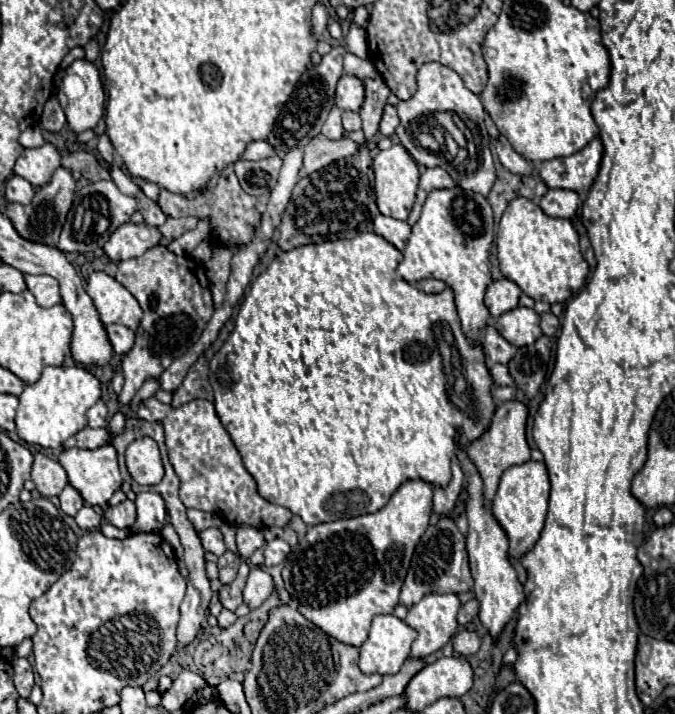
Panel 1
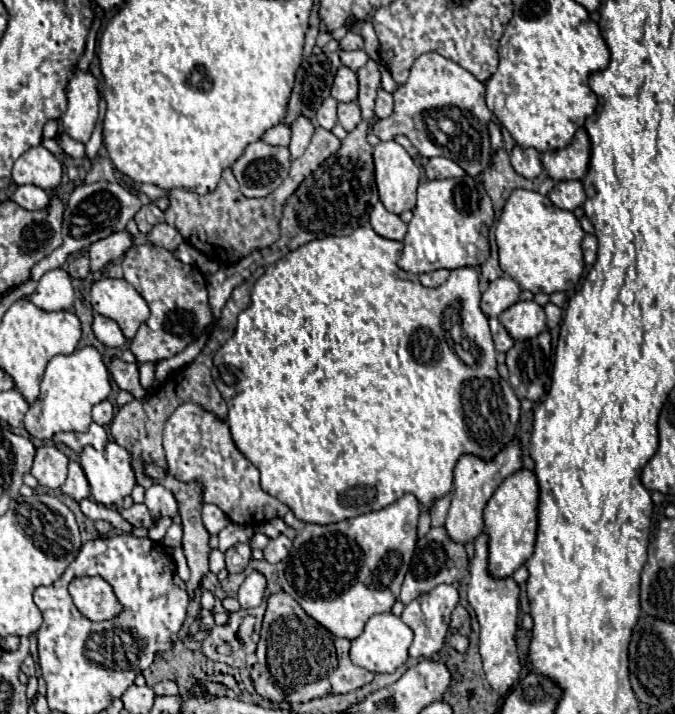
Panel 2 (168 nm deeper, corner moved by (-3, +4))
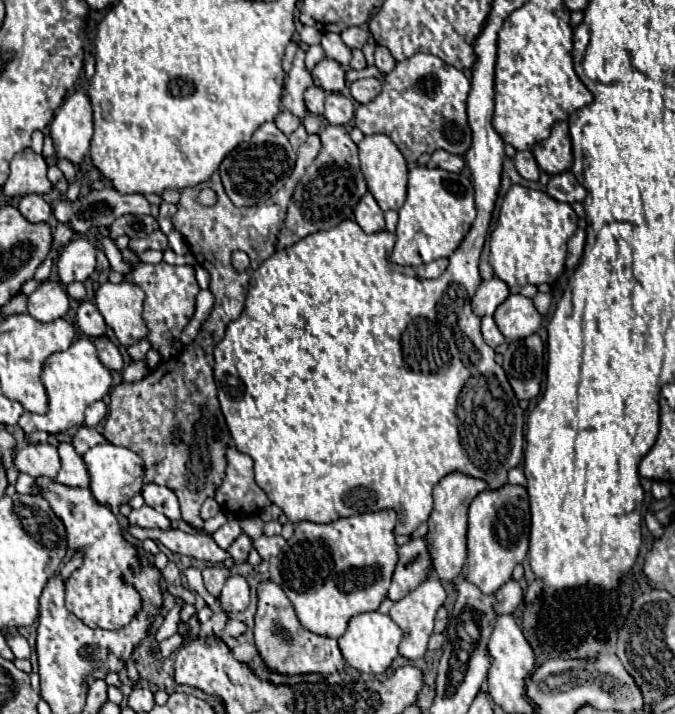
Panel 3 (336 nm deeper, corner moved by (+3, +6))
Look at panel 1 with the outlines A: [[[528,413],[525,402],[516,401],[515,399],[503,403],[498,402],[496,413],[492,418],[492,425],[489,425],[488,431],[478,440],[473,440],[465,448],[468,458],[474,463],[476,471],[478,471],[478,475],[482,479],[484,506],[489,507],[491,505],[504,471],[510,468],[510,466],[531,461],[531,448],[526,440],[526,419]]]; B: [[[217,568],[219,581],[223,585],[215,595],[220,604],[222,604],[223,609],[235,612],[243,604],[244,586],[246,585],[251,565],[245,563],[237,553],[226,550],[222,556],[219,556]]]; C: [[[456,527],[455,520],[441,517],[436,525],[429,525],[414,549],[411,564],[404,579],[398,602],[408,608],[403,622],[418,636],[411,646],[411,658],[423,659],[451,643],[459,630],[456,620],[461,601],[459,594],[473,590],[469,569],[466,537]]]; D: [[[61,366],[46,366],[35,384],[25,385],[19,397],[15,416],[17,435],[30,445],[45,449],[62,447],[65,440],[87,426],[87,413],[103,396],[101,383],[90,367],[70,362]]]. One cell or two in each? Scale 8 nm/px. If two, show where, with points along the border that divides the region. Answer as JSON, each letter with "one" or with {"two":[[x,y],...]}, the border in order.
{"A":"one","B":{"two":[[242,560],[232,581],[223,585]]},"C":{"two":[[457,595],[453,592],[426,593],[408,609]]},"D":"one"}

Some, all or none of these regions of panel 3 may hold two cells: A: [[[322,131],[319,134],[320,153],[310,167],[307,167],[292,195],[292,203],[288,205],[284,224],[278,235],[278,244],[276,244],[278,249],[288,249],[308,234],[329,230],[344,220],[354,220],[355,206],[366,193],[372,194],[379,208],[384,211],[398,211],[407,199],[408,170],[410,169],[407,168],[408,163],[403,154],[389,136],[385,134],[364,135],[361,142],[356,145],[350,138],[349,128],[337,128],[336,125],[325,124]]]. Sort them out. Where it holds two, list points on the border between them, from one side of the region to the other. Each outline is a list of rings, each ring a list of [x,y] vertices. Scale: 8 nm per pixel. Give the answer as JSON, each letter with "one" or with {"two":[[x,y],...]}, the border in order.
{"A":{"two":[[357,145],[356,151],[360,172],[364,177],[368,192]]}}

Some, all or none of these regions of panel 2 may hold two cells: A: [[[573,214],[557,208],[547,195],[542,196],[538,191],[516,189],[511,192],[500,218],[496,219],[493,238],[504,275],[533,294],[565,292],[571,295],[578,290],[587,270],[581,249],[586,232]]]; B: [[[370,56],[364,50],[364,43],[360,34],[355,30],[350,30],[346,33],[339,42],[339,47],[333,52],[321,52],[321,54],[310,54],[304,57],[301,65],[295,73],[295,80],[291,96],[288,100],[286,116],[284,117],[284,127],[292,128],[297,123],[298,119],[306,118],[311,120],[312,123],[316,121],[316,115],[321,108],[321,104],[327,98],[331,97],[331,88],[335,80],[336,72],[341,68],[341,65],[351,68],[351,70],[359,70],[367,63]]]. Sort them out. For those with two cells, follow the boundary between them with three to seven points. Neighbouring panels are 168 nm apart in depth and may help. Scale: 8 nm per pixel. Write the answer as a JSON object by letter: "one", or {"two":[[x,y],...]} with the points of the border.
{"A":"one","B":{"two":[[363,49],[345,50],[339,56],[342,64]]}}

